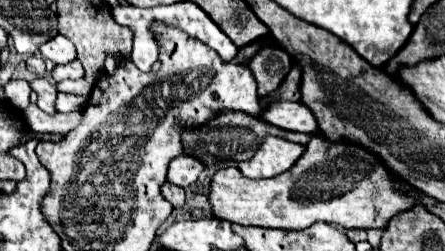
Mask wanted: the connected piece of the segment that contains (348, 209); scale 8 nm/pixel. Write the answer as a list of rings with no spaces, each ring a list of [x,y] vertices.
[[[312,138],[306,144],[306,150],[298,162],[268,180],[252,180],[246,178],[238,168],[222,168],[214,174],[210,182],[210,206],[212,216],[220,220],[230,220],[242,226],[262,226],[262,228],[282,228],[282,230],[304,230],[314,222],[328,222],[338,224],[342,228],[386,228],[390,218],[412,208],[414,200],[398,194],[394,184],[400,180],[392,176],[380,160],[374,160],[374,154],[368,154],[360,146],[352,144],[334,144],[326,138]]]

